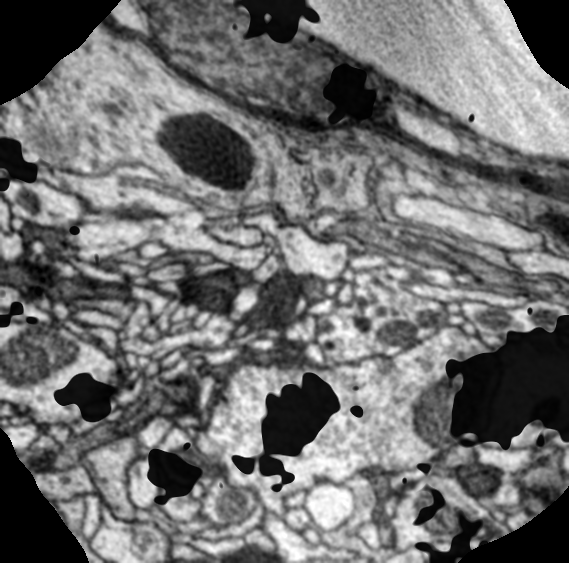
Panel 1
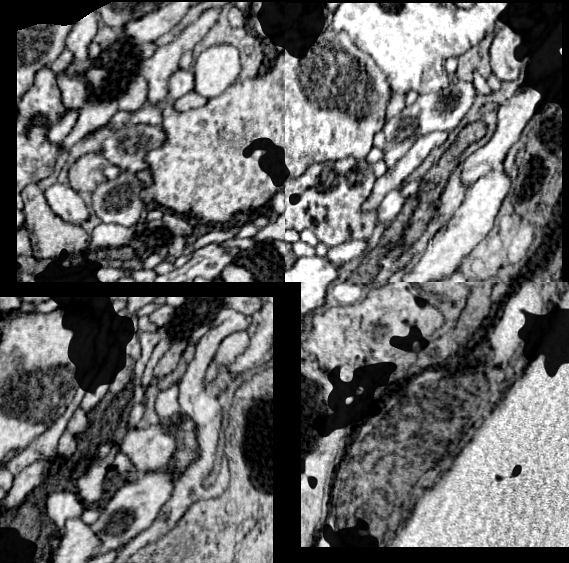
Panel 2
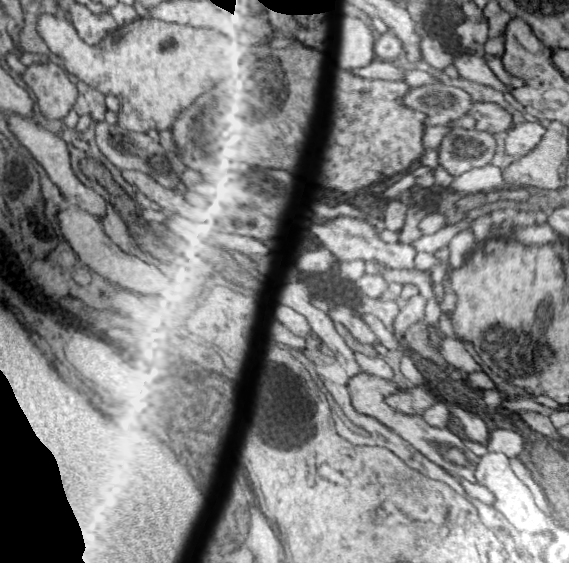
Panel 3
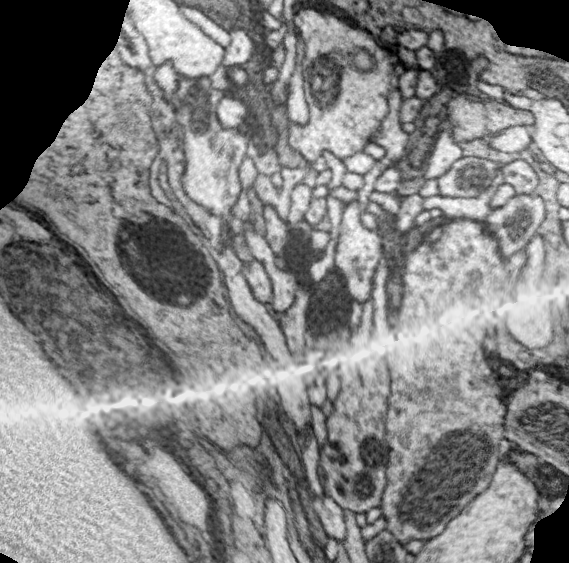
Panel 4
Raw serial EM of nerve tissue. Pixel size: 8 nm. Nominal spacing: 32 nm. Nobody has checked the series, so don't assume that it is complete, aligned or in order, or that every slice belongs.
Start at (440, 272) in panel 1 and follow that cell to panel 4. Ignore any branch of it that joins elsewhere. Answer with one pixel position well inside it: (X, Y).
(332, 521)

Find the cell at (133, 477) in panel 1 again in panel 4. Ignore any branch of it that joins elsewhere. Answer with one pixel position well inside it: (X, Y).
(515, 138)

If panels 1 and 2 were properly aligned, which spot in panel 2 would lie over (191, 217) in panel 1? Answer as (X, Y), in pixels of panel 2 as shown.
(207, 409)

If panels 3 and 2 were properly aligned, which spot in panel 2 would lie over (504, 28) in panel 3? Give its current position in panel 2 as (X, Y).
(60, 75)

